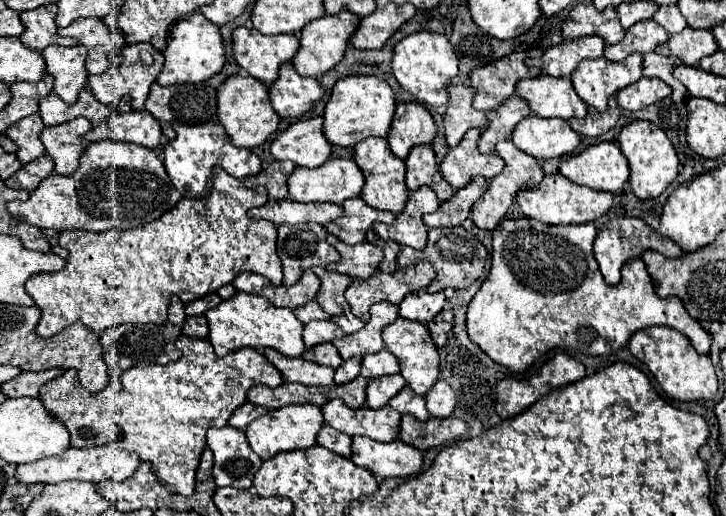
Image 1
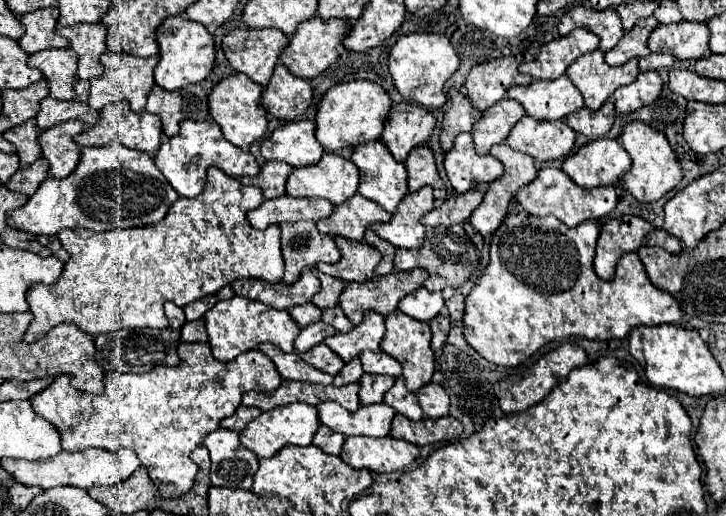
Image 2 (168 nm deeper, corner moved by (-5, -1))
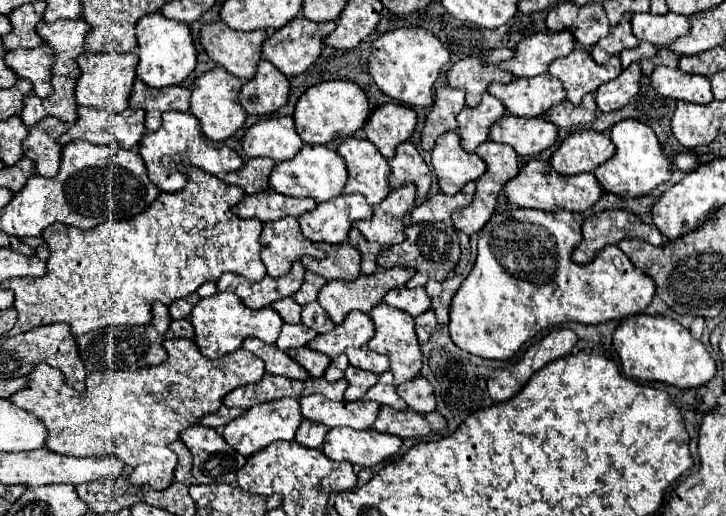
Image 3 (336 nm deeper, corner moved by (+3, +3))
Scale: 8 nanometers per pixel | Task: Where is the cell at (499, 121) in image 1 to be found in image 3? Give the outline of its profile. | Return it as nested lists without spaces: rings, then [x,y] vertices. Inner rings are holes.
[[[490,92],[482,96],[482,102],[476,108],[462,110],[456,116],[462,148],[466,152],[474,152],[482,142],[488,140],[490,126],[498,122],[502,116],[506,116],[506,106],[502,106],[502,102],[494,98]]]

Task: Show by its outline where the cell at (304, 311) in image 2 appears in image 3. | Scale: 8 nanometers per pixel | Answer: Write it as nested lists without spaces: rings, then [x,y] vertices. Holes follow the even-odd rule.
[[[282,298],[282,300],[276,300],[272,304],[272,308],[282,316],[284,322],[288,324],[298,324],[300,322],[300,312],[302,312],[302,306],[298,302],[294,302],[292,298]]]

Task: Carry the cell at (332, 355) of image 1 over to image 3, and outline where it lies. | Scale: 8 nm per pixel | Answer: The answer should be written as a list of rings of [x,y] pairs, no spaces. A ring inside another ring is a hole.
[[[308,346],[288,350],[288,354],[290,354],[300,366],[304,366],[312,378],[320,378],[320,376],[326,372],[328,364],[330,364],[330,358],[328,358],[326,354],[316,352],[316,350],[310,350]]]

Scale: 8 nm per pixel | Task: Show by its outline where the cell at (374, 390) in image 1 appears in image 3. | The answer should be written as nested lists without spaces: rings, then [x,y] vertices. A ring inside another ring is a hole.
[[[354,366],[346,368],[346,380],[348,380],[348,390],[344,392],[346,400],[362,400],[366,396],[366,392],[370,390],[370,386],[378,380],[376,374],[370,374],[366,370],[358,370]]]

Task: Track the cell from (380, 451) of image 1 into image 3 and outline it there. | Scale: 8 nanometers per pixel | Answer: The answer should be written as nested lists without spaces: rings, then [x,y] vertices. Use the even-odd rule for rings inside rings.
[[[332,428],[324,440],[322,452],[334,460],[348,460],[360,468],[372,468],[394,456],[402,446],[402,438],[392,434],[380,434],[376,430]]]

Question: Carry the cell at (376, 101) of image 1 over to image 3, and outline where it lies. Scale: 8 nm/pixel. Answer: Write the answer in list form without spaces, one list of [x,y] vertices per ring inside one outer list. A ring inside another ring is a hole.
[[[328,80],[308,88],[300,96],[294,110],[294,122],[300,138],[306,144],[328,144],[336,138],[344,140],[354,136],[358,130],[364,128],[370,114],[372,114],[372,106],[368,102],[368,96],[358,84],[350,80]]]

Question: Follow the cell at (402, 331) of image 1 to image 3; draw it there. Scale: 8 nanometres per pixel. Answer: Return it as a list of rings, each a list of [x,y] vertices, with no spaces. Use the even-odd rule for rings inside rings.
[[[380,304],[378,308],[374,308],[370,312],[370,318],[376,326],[376,334],[374,338],[368,342],[368,348],[388,356],[390,360],[390,370],[394,374],[394,384],[402,384],[406,380],[412,380],[420,374],[420,366],[422,366],[422,350],[420,350],[420,342],[414,330],[414,318],[410,314],[406,314],[404,310],[392,308],[388,304]]]

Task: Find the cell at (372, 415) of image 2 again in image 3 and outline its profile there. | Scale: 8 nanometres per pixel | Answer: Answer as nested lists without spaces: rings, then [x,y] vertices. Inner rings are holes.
[[[322,394],[300,398],[300,406],[304,418],[312,422],[324,424],[328,428],[348,426],[354,430],[370,430],[380,410],[380,404],[372,400],[330,402],[328,398],[322,398]]]

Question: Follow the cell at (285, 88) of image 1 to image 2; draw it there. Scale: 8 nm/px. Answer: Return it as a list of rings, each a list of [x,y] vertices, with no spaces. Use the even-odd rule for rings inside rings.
[[[276,64],[274,76],[264,88],[262,106],[264,110],[284,122],[296,120],[312,102],[312,88],[306,80],[294,78],[282,64]]]

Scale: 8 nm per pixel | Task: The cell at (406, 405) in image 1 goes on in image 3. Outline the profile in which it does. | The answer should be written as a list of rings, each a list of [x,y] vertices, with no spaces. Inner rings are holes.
[[[390,370],[384,372],[384,374],[380,374],[376,386],[372,386],[372,388],[368,390],[366,398],[368,398],[368,400],[374,400],[374,402],[378,402],[378,404],[392,406],[394,410],[406,410],[406,408],[408,408],[408,406],[400,400],[400,396],[396,394],[396,386],[394,386],[394,382],[392,382]]]

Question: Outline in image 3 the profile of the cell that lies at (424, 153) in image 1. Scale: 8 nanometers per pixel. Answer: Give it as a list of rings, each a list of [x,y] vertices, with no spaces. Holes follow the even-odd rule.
[[[402,142],[396,148],[396,156],[392,158],[390,166],[392,166],[392,176],[390,176],[392,188],[404,186],[406,182],[414,182],[420,198],[424,198],[428,194],[430,182],[432,182],[432,172],[412,142]]]

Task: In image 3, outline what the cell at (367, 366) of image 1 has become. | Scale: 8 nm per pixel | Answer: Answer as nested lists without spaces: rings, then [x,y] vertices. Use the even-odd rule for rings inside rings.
[[[348,348],[346,356],[348,356],[348,360],[354,368],[368,370],[368,372],[374,372],[374,374],[382,374],[390,368],[386,356],[380,356],[378,352],[372,352],[368,348]]]

